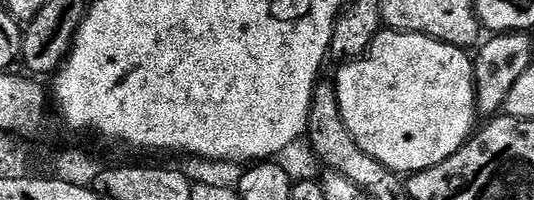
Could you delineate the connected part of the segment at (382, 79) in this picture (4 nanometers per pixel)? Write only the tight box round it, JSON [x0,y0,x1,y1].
[336,28,475,176]

